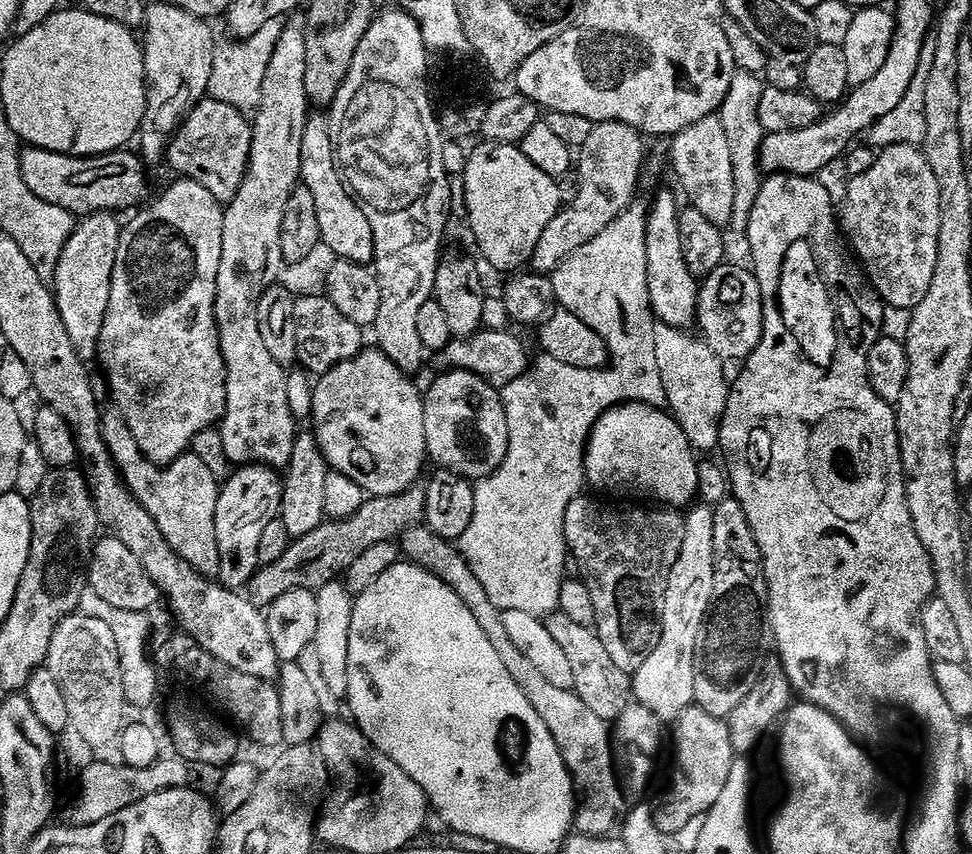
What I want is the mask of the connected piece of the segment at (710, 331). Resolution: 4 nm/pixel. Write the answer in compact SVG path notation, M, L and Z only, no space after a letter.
M725 262L718 266L718 270L703 277L698 328L701 328L702 339L725 361L743 362L748 359L749 354L760 345L764 333L764 299L751 267L739 268L736 264Z

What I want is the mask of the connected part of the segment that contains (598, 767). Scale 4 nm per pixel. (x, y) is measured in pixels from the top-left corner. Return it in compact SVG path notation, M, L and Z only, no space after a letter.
M427 526L407 528L403 532L402 542L404 542L403 555L411 563L442 578L442 582L446 582L446 586L450 586L450 590L454 590L454 594L458 594L462 602L466 602L470 614L478 618L478 626L482 626L486 638L490 638L494 651L502 657L506 670L510 670L510 678L518 682L526 698L530 698L530 706L538 710L538 718L546 722L546 730L550 730L566 762L568 772L572 775L572 787L576 789L578 803L574 821L575 831L581 836L612 836L626 812L626 805L624 806L626 792L618 776L616 780L616 764L612 761L614 740L610 735L610 724L598 718L573 690L562 690L559 686L552 685L530 663L530 658L526 658L526 654L522 654L518 646L514 646L505 624L502 623L500 608L494 606L494 602L490 602L490 594L486 594L482 582L478 582L478 574L470 570L466 558L455 543L442 539Z

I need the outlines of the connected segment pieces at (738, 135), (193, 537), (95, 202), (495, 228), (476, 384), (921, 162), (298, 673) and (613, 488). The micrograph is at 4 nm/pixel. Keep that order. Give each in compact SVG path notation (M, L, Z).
M737 70L734 82L730 82L730 90L718 113L722 130L726 130L726 138L730 145L730 162L734 165L734 214L730 232L740 238L747 237L750 214L754 210L754 202L758 202L762 183L760 147L766 133L762 122L758 119L758 105L762 102L765 87L765 81L757 73Z
M115 410L103 413L100 429L104 435L106 446L112 455L112 460L120 471L120 475L124 477L124 485L131 490L134 498L138 498L138 502L147 510L150 518L154 518L154 522L158 522L158 530L162 530L166 542L170 542L172 549L183 560L190 562L190 566L194 566L197 572L209 578L218 577L220 562L218 544L215 541L215 511L218 505L221 485L214 474L210 472L209 467L202 462L201 458L193 454L179 456L175 462L167 466L152 464L145 458L142 450L134 442L134 434L130 434L122 414Z
M28 146L20 153L20 165L22 178L34 195L80 218L93 212L121 214L127 208L135 209L149 199L148 176L144 173L146 165L132 150L79 157Z
M480 142L476 149L471 149L468 165L462 177L464 183L464 204L468 207L468 224L472 227L472 236L484 255L483 263L497 268L503 274L512 274L523 269L531 261L534 250L538 250L538 241L546 226L559 214L562 207L560 188L557 177L544 174L522 154L515 144L494 144Z
M444 370L424 396L426 446L431 463L467 480L485 480L506 462L510 434L501 393L469 372Z
M895 144L883 149L877 155L870 170L849 179L846 198L838 208L838 223L845 241L850 245L851 251L858 257L872 287L875 288L876 293L880 295L885 305L902 306L910 309L918 307L922 298L926 298L926 290L930 290L930 282L934 282L934 266L938 266L938 230L942 226L942 198L938 190L938 178L934 178L934 170L930 170L930 162L925 158L923 151L914 144Z
M290 590L290 594L282 594L282 598L274 601L266 610L270 642L274 642L274 650L280 659L278 687L280 689L280 713L282 714L282 732L284 744L297 748L303 744L311 745L320 735L326 723L324 704L320 701L321 689L302 670L299 658L306 646L315 644L318 634L318 602L316 593L310 590Z
M617 404L602 414L590 434L588 448L584 452L584 479L589 489L597 488L612 496L641 496L644 500L657 500L657 505L671 506L676 510L687 509L693 503L691 500L699 497L698 472L698 453L686 438L675 416L649 404Z

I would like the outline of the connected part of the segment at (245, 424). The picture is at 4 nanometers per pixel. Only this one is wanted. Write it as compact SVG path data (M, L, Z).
M293 15L284 25L282 38L274 46L266 78L262 78L262 102L256 107L252 120L252 145L248 173L234 198L224 208L222 226L222 262L218 266L216 283L216 325L220 331L222 356L226 362L226 410L218 425L225 443L225 454L232 466L265 464L275 470L287 469L290 454L298 435L298 423L290 412L286 398L288 372L266 351L262 330L258 330L258 302L267 288L281 279L280 271L286 268L282 258L282 217L286 215L286 202L301 183L302 138L310 115L306 94L306 30L305 17Z

